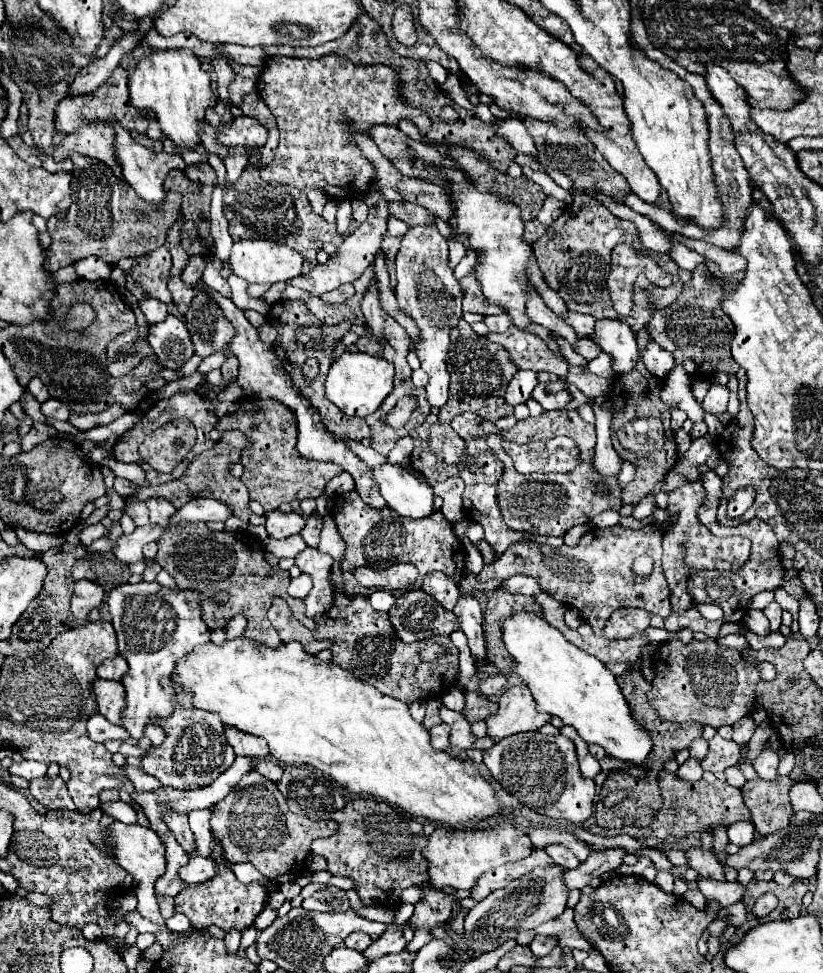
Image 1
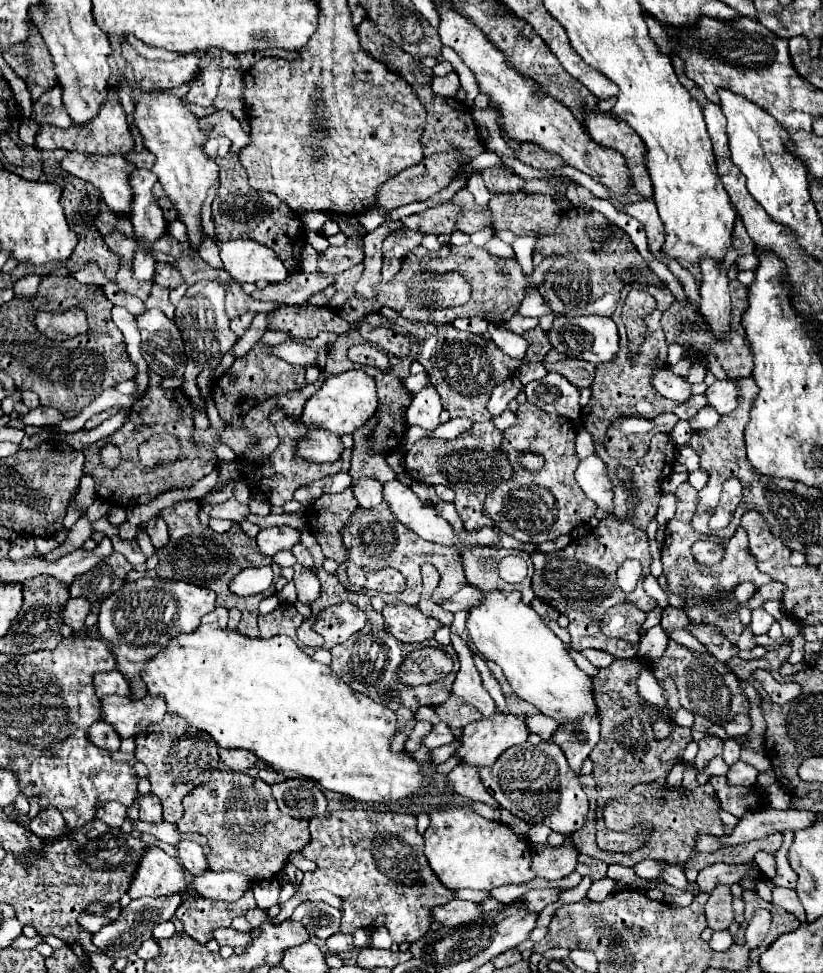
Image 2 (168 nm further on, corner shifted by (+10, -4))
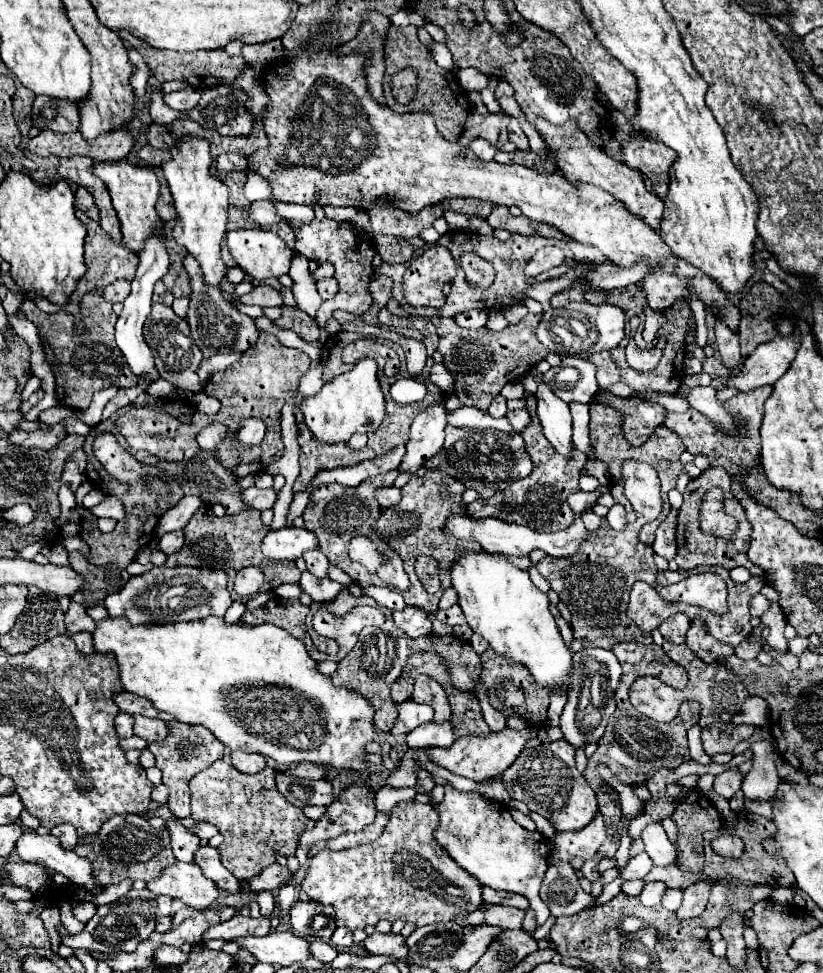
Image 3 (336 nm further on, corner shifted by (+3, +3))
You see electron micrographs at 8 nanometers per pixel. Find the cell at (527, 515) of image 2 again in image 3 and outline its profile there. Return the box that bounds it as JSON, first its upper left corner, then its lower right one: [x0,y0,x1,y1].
[468,397,586,531]

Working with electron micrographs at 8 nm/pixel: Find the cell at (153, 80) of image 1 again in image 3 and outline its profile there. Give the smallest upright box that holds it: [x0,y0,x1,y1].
[162,139,228,287]

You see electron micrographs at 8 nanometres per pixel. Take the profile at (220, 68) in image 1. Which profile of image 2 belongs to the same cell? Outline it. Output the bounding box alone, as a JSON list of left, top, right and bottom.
[213,68,249,132]

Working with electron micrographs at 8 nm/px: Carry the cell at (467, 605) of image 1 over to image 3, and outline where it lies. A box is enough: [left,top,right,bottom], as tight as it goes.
[474,683,506,733]

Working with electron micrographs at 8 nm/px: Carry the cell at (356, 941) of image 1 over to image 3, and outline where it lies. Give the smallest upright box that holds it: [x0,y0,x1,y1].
[330,927,352,949]

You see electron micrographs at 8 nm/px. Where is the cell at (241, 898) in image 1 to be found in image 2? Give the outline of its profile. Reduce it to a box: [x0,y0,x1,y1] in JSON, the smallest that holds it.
[175,890,255,944]

